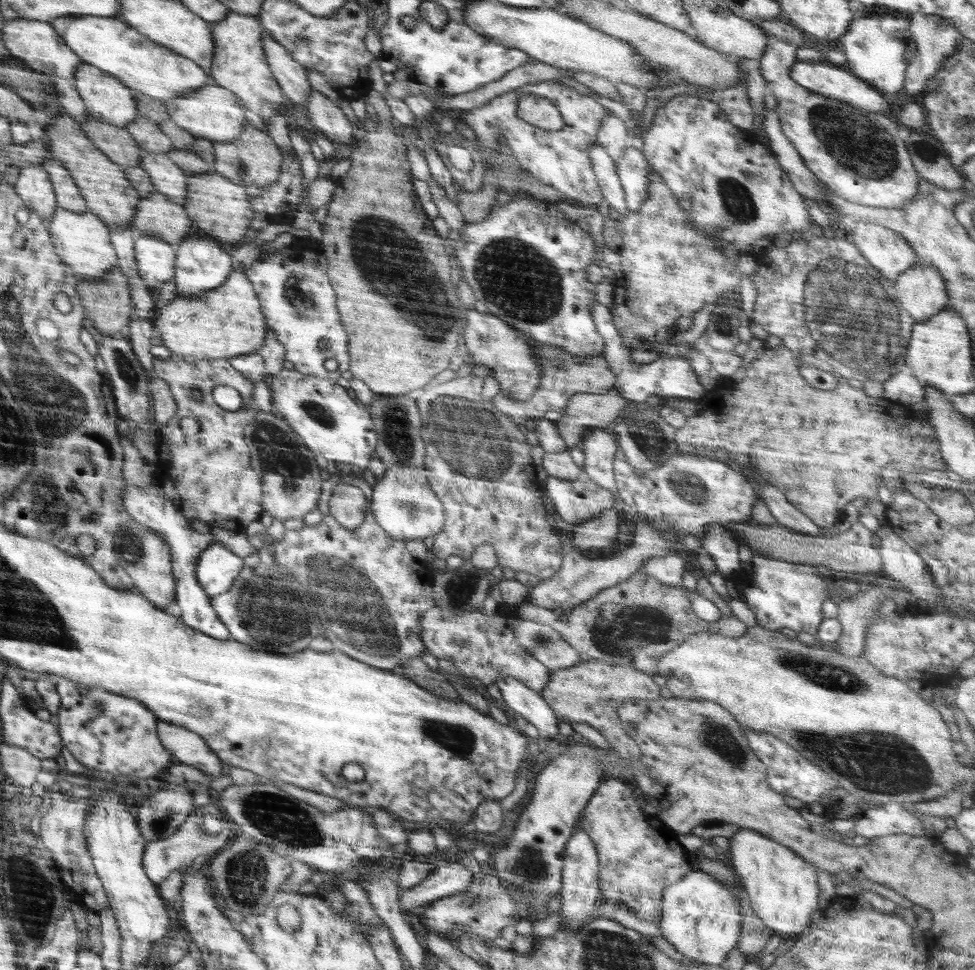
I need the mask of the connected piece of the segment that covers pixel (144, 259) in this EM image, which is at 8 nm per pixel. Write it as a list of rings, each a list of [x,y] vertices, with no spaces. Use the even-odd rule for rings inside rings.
[[[139,234],[134,240],[137,269],[152,289],[158,294],[165,282],[174,279],[176,248],[156,236]]]

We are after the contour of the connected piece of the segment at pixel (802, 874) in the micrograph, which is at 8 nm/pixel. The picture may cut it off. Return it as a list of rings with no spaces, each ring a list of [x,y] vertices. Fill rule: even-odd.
[[[741,828],[729,838],[732,864],[750,898],[752,910],[768,928],[781,937],[795,938],[811,925],[810,915],[818,908],[818,874],[798,852],[766,835]]]

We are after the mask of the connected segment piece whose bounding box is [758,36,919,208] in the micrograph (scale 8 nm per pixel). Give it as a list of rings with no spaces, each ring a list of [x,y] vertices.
[[[770,36],[769,48],[759,59],[758,70],[766,81],[767,94],[776,99],[775,114],[782,124],[782,132],[794,144],[794,148],[804,160],[804,166],[834,194],[850,202],[886,208],[898,208],[906,205],[918,193],[917,180],[919,178],[906,148],[903,130],[899,128],[899,124],[888,115],[866,112],[864,109],[854,107],[844,101],[822,97],[820,94],[815,94],[815,92],[800,86],[791,78],[792,66],[797,62],[795,50],[793,45]]]

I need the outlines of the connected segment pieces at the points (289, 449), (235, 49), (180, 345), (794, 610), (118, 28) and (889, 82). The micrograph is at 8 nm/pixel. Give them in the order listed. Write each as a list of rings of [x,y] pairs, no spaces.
[[[275,411],[259,414],[244,429],[250,454],[250,466],[262,480],[264,512],[284,523],[290,518],[303,518],[318,506],[322,494],[322,476],[316,455],[302,442],[302,437]]]
[[[231,11],[224,20],[212,23],[210,28],[213,30],[215,45],[210,76],[214,78],[215,84],[233,92],[238,100],[242,100],[246,110],[255,112],[263,119],[286,114],[284,104],[287,97],[270,71],[263,47],[264,27],[258,16]]]
[[[233,270],[222,286],[208,290],[202,296],[176,296],[163,308],[157,309],[156,314],[152,324],[156,335],[161,336],[163,345],[173,354],[202,360],[230,359],[257,352],[258,348],[264,346],[269,328],[253,284],[241,270]]]
[[[753,552],[751,569],[739,569],[727,579],[737,584],[744,592],[744,602],[756,614],[757,624],[778,631],[790,628],[799,632],[816,634],[824,620],[822,604],[830,598],[829,582],[823,570],[808,565],[797,565],[772,558],[762,557]]]
[[[66,15],[53,18],[50,24],[85,63],[114,75],[135,93],[164,102],[206,86],[206,72],[198,64],[153,42],[120,18]]]
[[[868,11],[859,13],[848,25],[846,34],[839,39],[848,58],[845,68],[889,98],[903,92],[906,70],[917,52],[909,28],[910,21],[906,18]]]

